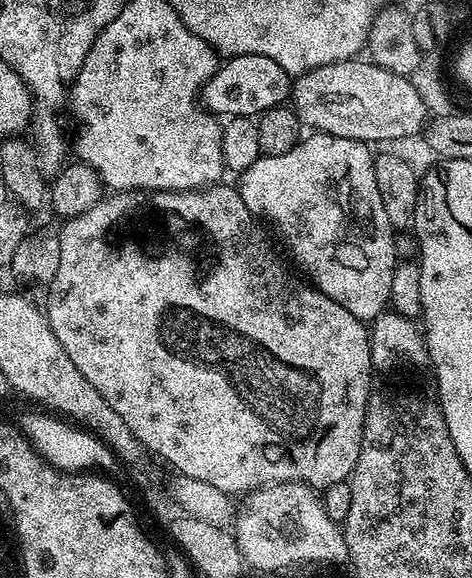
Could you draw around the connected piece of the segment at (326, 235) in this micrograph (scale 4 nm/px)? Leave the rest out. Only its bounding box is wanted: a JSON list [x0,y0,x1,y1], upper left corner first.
[239,133,399,321]

